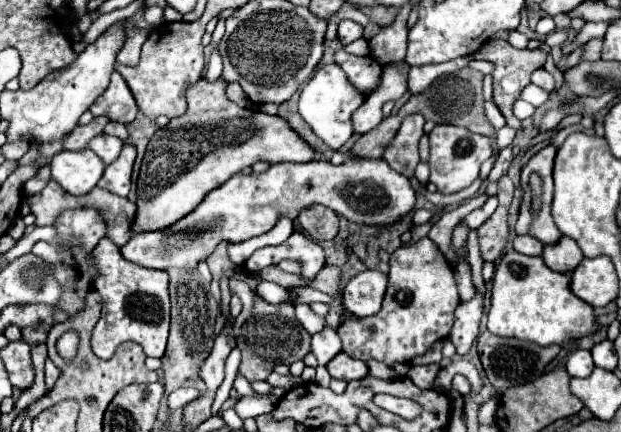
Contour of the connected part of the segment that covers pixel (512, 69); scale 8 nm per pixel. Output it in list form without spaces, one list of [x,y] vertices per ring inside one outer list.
[[[489,40],[489,42],[485,42],[485,44],[473,54],[473,58],[493,62],[493,66],[495,66],[495,70],[493,70],[493,100],[495,100],[495,104],[499,106],[499,110],[503,112],[507,124],[519,130],[519,128],[521,128],[521,122],[515,118],[515,114],[513,114],[513,110],[511,110],[511,104],[515,104],[515,100],[519,98],[521,90],[529,84],[531,72],[537,70],[537,68],[543,68],[547,54],[545,54],[541,48],[537,48],[537,50],[529,50],[529,48],[519,50],[519,48],[513,48],[513,46],[511,46],[509,42],[505,42],[505,40]]]

